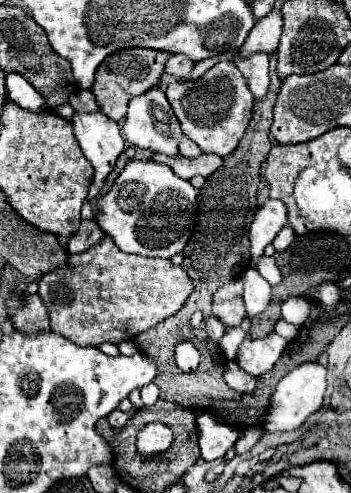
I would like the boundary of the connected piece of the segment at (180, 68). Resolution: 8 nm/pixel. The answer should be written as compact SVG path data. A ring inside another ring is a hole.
M183 54L171 56L167 60L167 64L165 64L165 72L171 74L171 76L175 76L175 78L187 78L187 74L191 72L191 68L193 68L193 60L185 58Z

